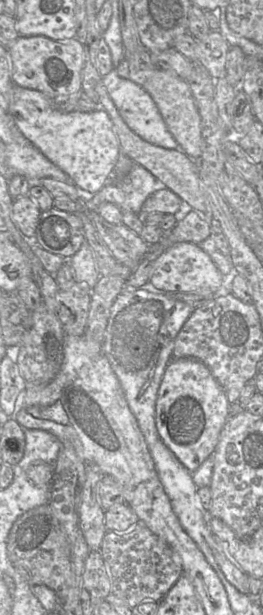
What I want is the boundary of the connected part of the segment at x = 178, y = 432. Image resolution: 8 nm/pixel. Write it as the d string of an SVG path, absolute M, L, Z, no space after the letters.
M194 358L171 359L168 363L156 402L156 428L165 445L190 472L213 456L229 418L229 405L225 391L204 363Z

